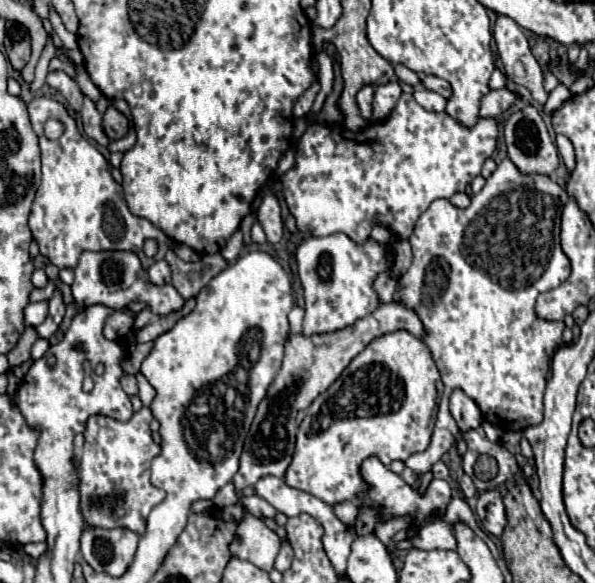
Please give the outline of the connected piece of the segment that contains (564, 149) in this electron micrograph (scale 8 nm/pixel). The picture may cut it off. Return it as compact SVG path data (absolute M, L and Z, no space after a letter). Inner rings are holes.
M556 137L556 146L566 168L572 171L575 168L575 152L572 143L567 137Z

